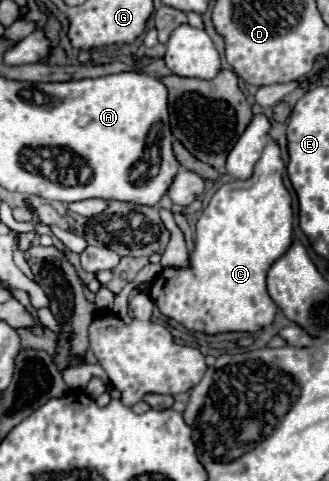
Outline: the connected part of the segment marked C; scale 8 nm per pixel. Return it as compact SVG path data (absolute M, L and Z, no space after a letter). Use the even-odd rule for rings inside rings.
M275 142L265 146L261 160L255 164L249 180L223 184L203 210L197 222L195 248L189 254L189 264L183 268L165 268L149 286L149 296L157 304L163 316L179 322L187 330L203 334L223 332L259 332L269 326L275 318L277 304L271 300L265 288L265 274L271 264L285 254L291 246L293 232L293 210L291 196L283 186L283 160L281 150Z

